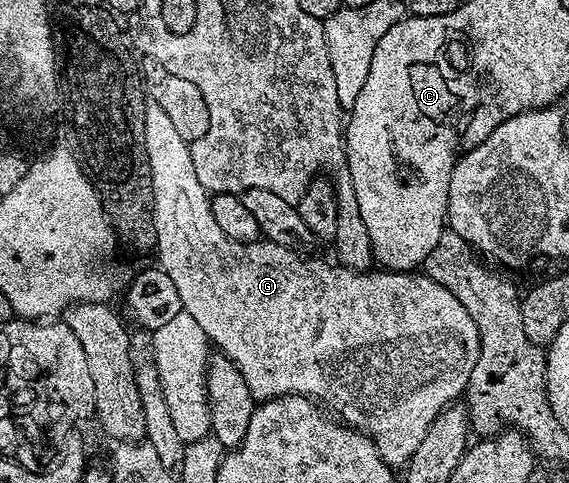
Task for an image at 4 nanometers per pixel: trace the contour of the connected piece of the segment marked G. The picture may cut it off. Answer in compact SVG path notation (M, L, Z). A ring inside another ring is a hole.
M148 103L144 106L144 142L146 155L152 172L152 186L154 187L154 223L156 224L156 247L154 256L157 257L159 268L174 279L174 287L178 287L178 299L183 312L194 315L198 327L210 339L218 337L224 345L225 354L232 358L236 366L243 371L246 383L250 387L253 398L271 399L273 397L287 397L289 395L316 395L319 389L329 389L332 393L345 393L352 401L357 401L364 409L369 409L374 416L380 417L381 439L383 450L389 458L394 457L401 463L412 460L414 451L418 451L418 443L426 435L426 431L436 421L437 415L449 405L459 402L465 396L470 375L474 375L474 367L480 358L480 332L469 315L466 307L462 307L459 296L437 281L421 279L416 281L417 274L409 271L397 273L395 271L361 271L349 269L346 265L328 261L315 261L312 257L303 257L287 244L267 239L253 239L251 241L235 241L222 231L218 219L212 214L212 203L207 189L198 183L196 168L192 165L192 150L189 142L174 131L174 123L166 111L162 111L159 103Z

